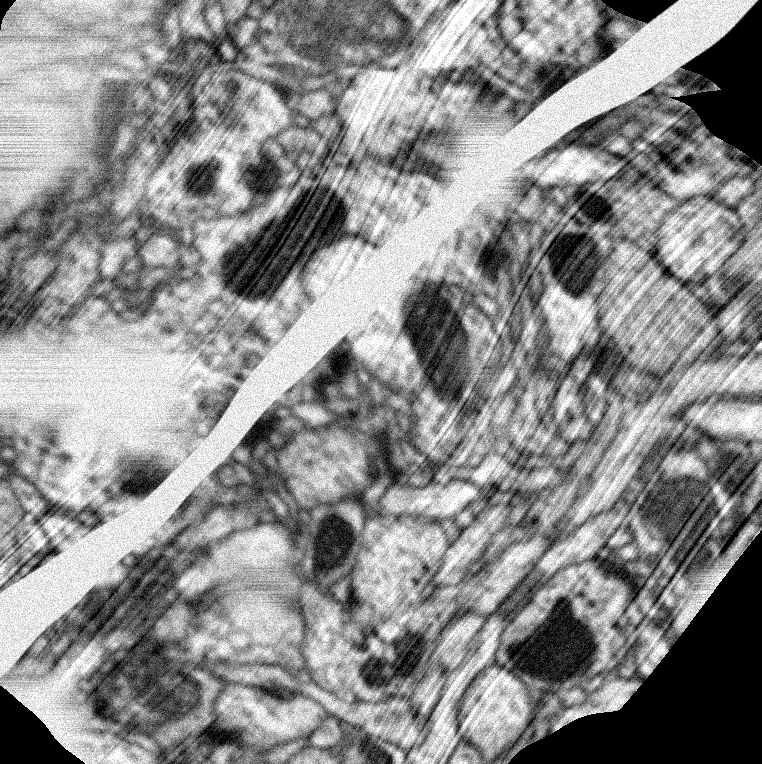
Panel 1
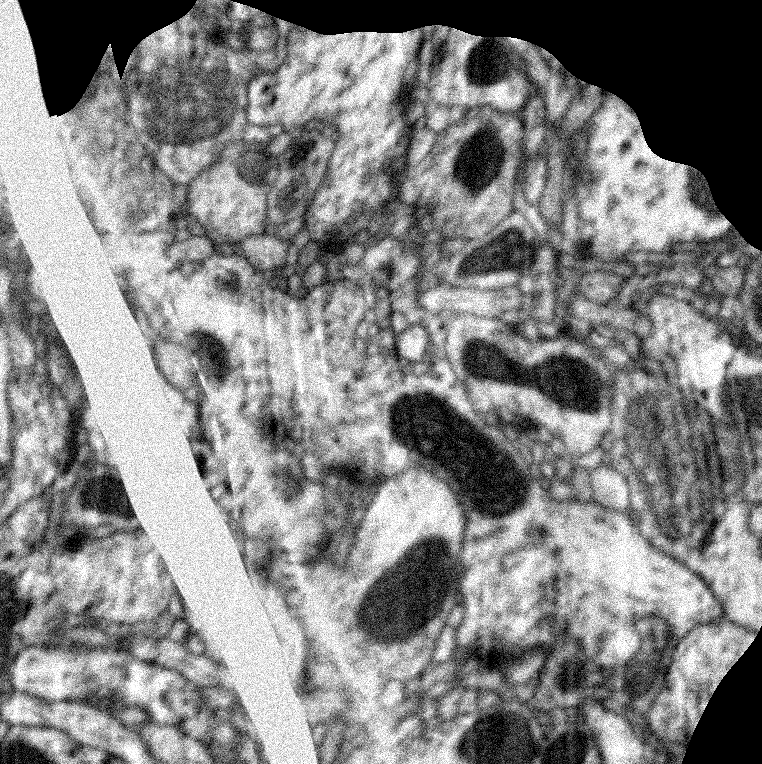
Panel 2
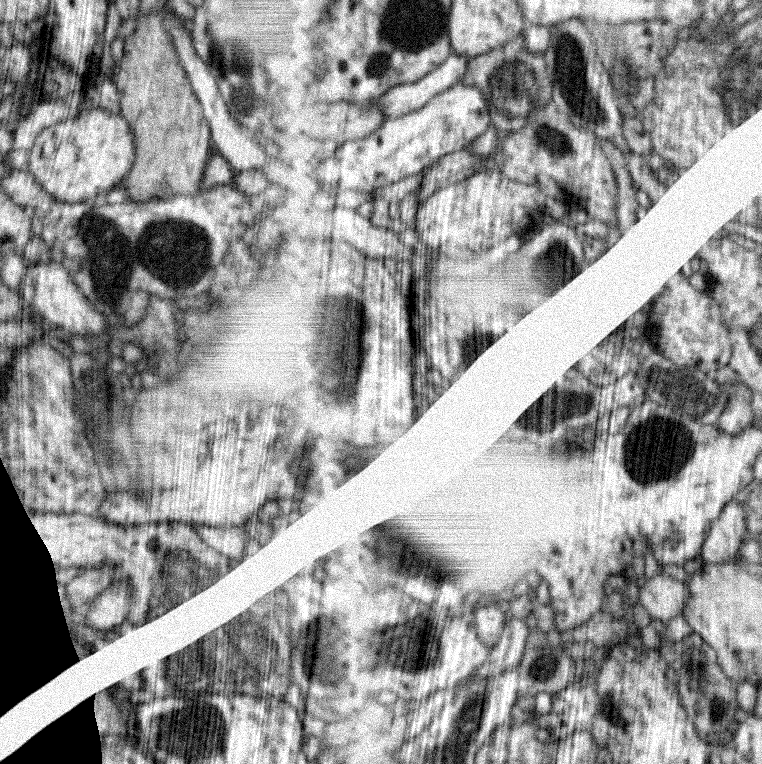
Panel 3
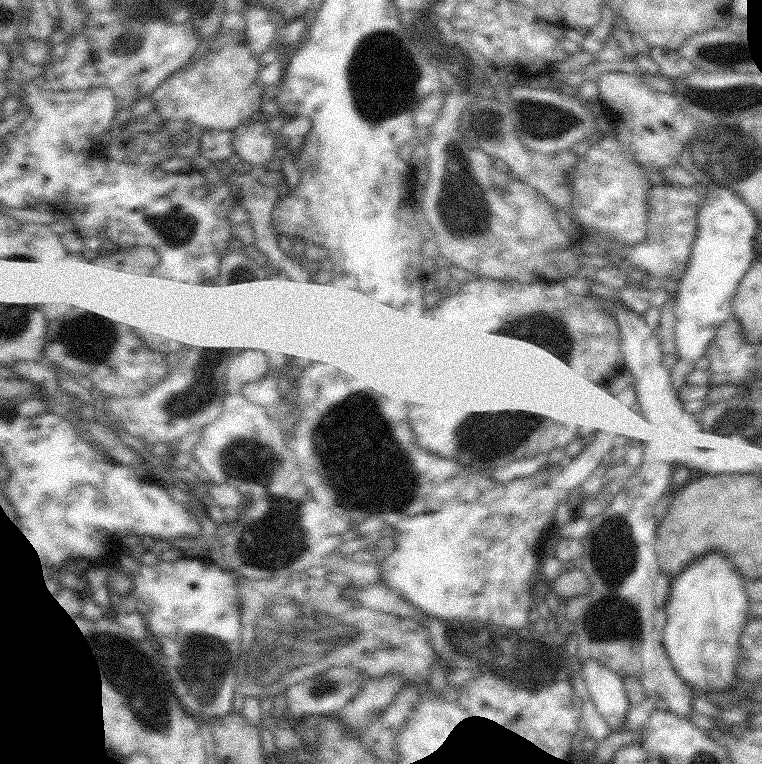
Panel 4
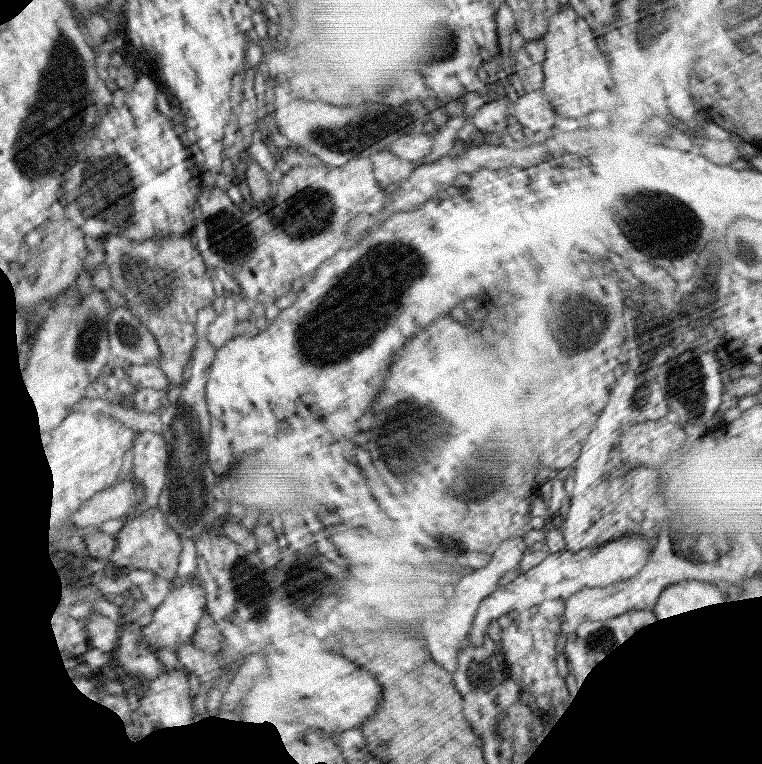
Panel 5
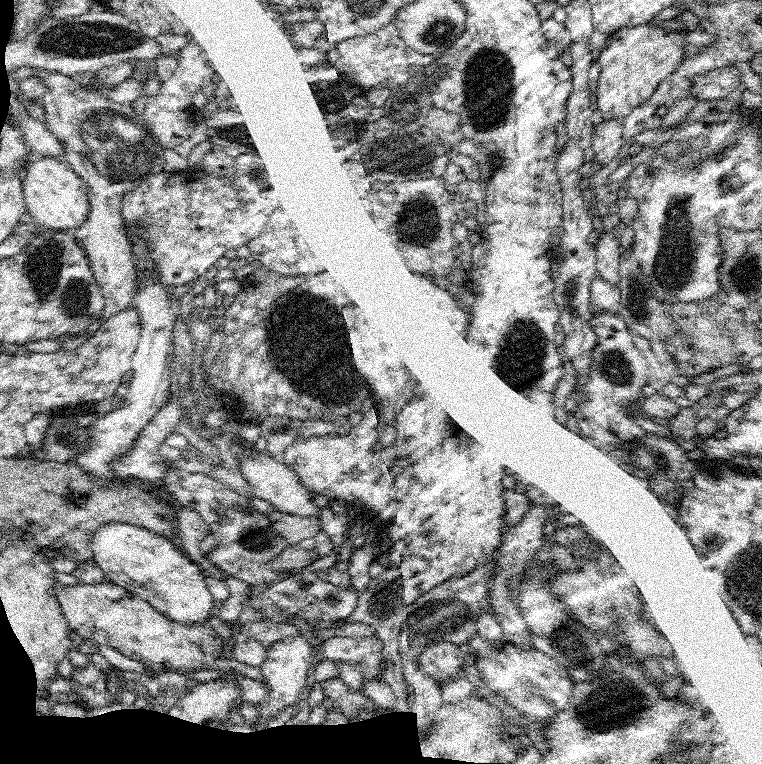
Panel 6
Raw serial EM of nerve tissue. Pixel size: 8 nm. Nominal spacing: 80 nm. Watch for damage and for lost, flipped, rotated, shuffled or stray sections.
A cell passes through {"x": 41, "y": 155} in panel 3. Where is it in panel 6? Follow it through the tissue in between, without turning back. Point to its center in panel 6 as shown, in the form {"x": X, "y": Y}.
{"x": 148, "y": 566}

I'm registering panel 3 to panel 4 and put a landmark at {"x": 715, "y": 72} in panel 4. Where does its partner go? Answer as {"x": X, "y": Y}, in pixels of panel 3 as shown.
{"x": 604, "y": 81}

